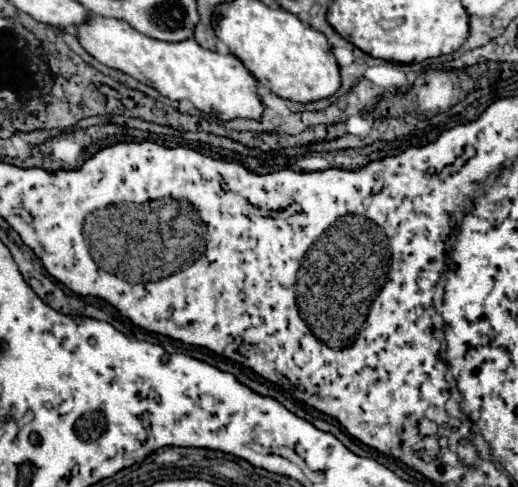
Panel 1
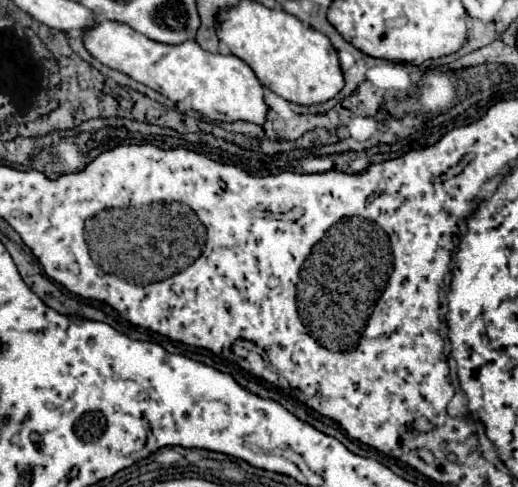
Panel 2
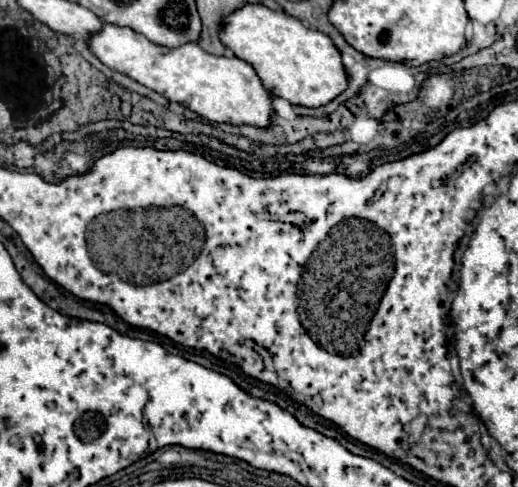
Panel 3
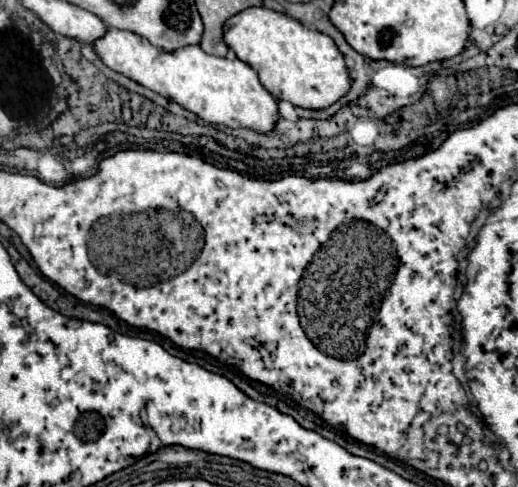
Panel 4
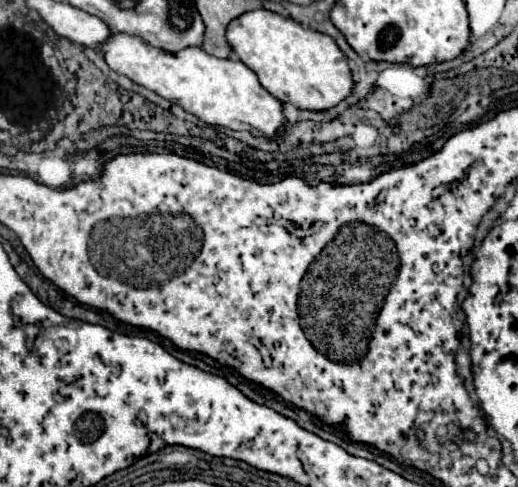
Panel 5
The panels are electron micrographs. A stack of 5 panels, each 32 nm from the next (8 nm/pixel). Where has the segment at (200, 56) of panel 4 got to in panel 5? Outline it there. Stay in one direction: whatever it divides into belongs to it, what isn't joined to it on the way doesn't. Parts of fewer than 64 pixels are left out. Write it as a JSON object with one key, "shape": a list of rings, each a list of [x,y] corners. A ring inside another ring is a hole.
{"shape":[[[112,34],[112,40],[102,44],[102,50],[114,72],[124,74],[132,82],[182,106],[206,124],[246,130],[252,136],[268,140],[278,138],[278,130],[286,126],[282,102],[266,92],[258,82],[258,76],[240,60],[220,60],[206,54],[202,48],[184,48],[178,54],[170,54],[128,34]]]}

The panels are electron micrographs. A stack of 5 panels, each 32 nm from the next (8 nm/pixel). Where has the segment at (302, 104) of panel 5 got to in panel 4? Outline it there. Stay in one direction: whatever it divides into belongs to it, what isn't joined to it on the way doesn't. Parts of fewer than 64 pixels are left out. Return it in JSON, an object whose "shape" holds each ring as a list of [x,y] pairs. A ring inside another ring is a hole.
{"shape":[[[248,8],[230,22],[234,26],[224,32],[224,42],[242,62],[256,70],[260,84],[274,98],[288,100],[300,108],[320,110],[332,106],[350,90],[352,80],[344,56],[330,36],[268,8]]]}

